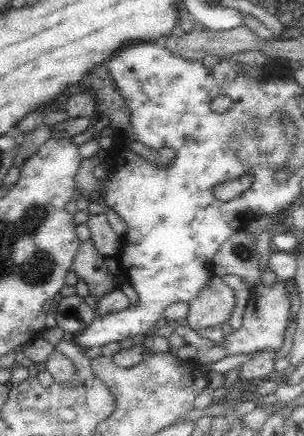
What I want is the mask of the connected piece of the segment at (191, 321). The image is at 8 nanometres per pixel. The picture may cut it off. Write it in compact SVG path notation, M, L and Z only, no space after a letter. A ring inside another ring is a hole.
M221 276L213 277L201 291L188 303L188 312L182 323L195 331L212 325L219 325L229 319L235 307L235 293Z

